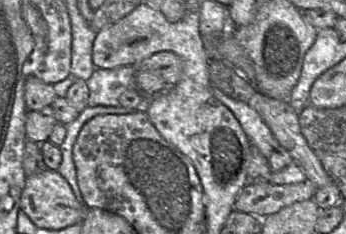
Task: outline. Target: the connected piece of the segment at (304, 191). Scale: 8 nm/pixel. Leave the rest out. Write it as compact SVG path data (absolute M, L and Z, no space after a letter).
M307 179L288 185L274 185L268 180L249 181L234 207L256 217L267 217L296 202L313 199L316 191L317 187Z

